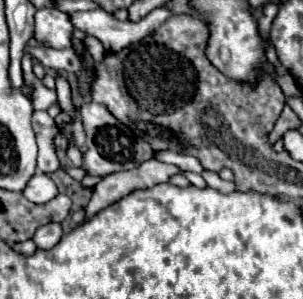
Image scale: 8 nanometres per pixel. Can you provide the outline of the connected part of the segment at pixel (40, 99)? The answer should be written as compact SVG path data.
M26 52L22 58L22 70L26 76L26 82L32 86L32 104L36 110L48 110L52 104L56 104L56 92L48 90L32 72L32 56Z

